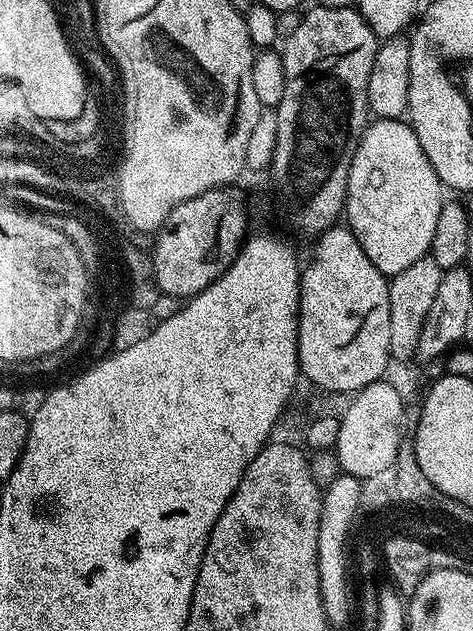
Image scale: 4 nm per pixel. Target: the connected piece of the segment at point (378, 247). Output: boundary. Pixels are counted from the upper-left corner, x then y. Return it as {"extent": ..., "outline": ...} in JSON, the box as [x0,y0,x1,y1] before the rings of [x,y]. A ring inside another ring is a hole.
{"extent":[343,119,443,278],"outline":[[[377,119],[366,128],[351,159],[343,217],[349,220],[347,228],[359,239],[359,247],[367,251],[367,259],[386,278],[407,271],[411,263],[428,254],[443,204],[441,192],[439,175],[423,155],[412,124],[401,119]]]}

